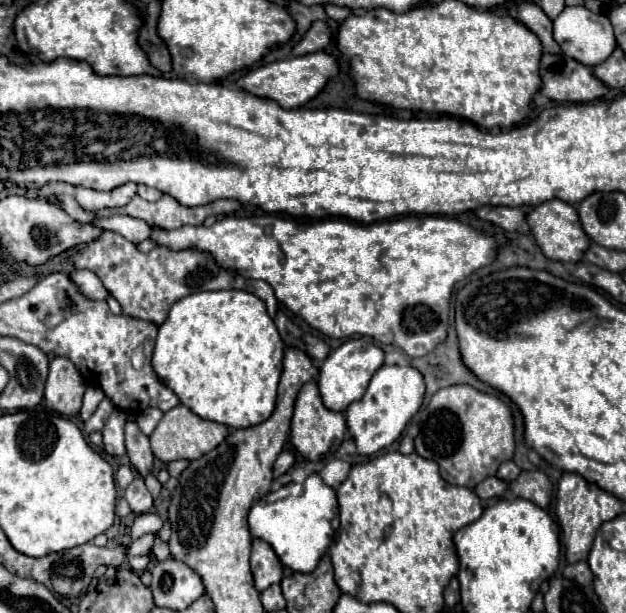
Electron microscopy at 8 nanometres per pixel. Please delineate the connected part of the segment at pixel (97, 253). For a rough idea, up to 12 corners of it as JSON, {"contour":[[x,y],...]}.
{"contour":[[117,232],[69,256],[99,276],[127,316],[161,326],[197,292],[241,288],[273,318],[263,280],[221,268],[209,252],[139,252]]}

